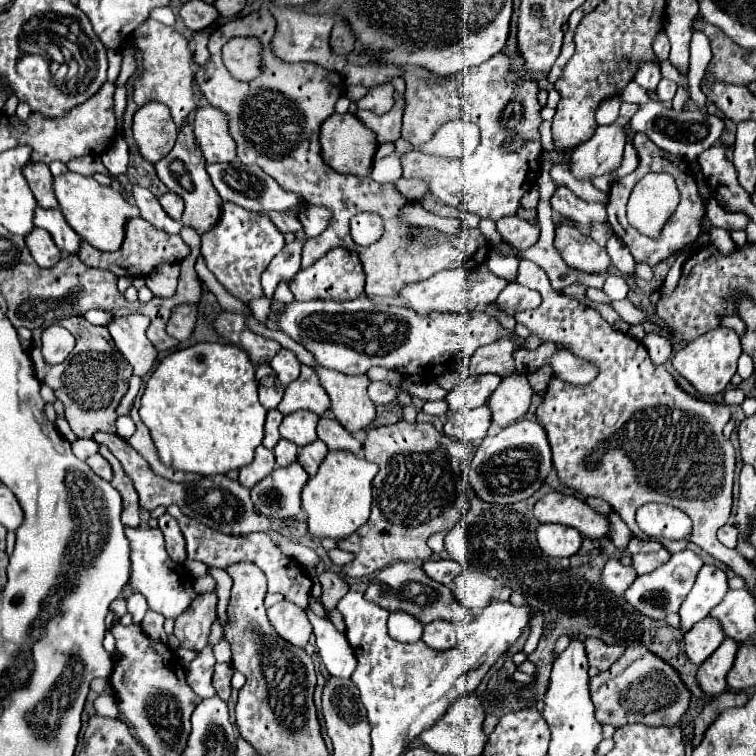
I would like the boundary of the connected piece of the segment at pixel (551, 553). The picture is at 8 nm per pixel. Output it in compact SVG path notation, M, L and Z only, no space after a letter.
M540 525L536 529L536 539L544 555L548 557L572 557L582 545L582 535L572 527L562 525Z

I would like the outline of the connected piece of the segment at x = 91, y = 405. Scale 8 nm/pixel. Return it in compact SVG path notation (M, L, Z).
M66 317L58 321L76 335L76 347L66 357L64 363L46 365L34 363L36 377L54 389L54 395L64 403L64 417L70 423L70 429L76 437L92 437L96 431L116 433L116 407L128 391L128 381L132 377L130 363L116 349L106 327L88 323L84 317Z

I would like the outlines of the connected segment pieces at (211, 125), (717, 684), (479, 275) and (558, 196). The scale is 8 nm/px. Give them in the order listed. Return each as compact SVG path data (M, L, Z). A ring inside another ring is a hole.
M200 107L194 115L194 133L198 147L208 163L224 163L236 159L236 147L226 131L226 115L216 107Z
M724 639L722 647L718 647L718 651L714 651L714 655L698 667L696 681L706 697L714 697L726 689L726 675L734 661L736 649L738 643L734 643L734 639Z
M482 263L480 269L450 269L450 271L440 271L438 275L418 281L412 285L402 287L400 297L404 299L404 305L418 315L430 315L434 311L442 313L468 313L474 309L482 309L490 303L496 301L500 291L508 285L506 279L496 277L494 273L488 271L488 267Z
M562 185L558 187L550 203L556 215L566 215L568 219L574 219L582 229L588 229L592 221L606 221L604 203L588 203L576 197L570 189L564 189Z

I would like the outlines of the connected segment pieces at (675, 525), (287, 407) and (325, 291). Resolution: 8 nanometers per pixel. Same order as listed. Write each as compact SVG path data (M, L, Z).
M648 503L636 511L638 527L649 537L686 539L692 531L692 521L676 507L662 503Z
M302 365L300 377L286 387L286 393L278 405L278 411L282 415L290 415L294 411L308 409L322 415L328 407L330 407L330 399L322 389L316 371L308 365Z
M346 249L328 251L318 263L312 267L298 271L290 281L290 291L294 293L296 301L310 301L310 299L334 299L334 301L350 301L362 295L362 265L358 263L358 255Z

